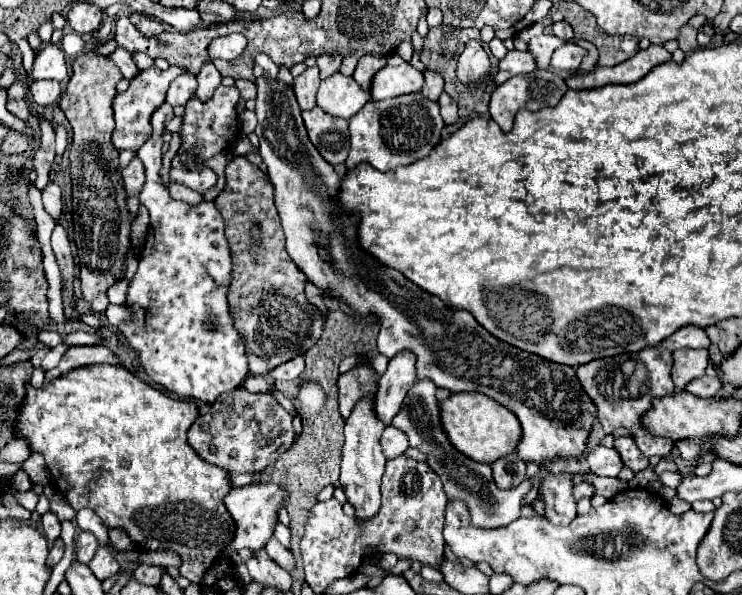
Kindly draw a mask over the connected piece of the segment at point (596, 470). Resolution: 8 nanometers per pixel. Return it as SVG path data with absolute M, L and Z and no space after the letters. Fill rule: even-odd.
M596 446L594 450L584 454L584 460L590 466L590 472L596 476L618 476L622 470L622 460L614 448Z

